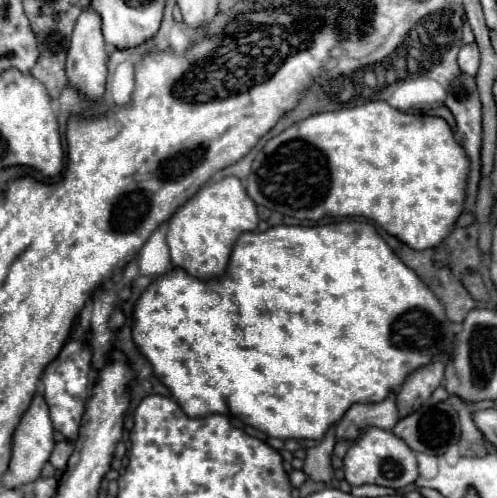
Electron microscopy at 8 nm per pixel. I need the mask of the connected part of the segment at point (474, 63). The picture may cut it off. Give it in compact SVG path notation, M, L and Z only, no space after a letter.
M476 43L464 45L460 49L460 53L458 53L458 65L460 65L460 69L466 75L476 75L478 65L480 65L480 51L478 51L478 45Z

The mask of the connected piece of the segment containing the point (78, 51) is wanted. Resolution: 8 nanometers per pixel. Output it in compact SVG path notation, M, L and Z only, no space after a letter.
M92 7L82 9L82 13L78 15L78 21L76 21L76 27L72 31L72 43L70 43L68 61L66 61L66 75L68 75L70 85L76 87L78 91L82 91L82 95L92 101L102 97L104 83L106 83L106 61L108 61L106 47L108 45L104 43L100 25L102 25L102 19Z

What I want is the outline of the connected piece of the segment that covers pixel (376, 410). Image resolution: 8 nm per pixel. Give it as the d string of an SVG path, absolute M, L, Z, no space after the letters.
M392 391L380 403L356 403L336 425L336 439L356 439L366 427L392 429L400 419L396 405L396 391Z

